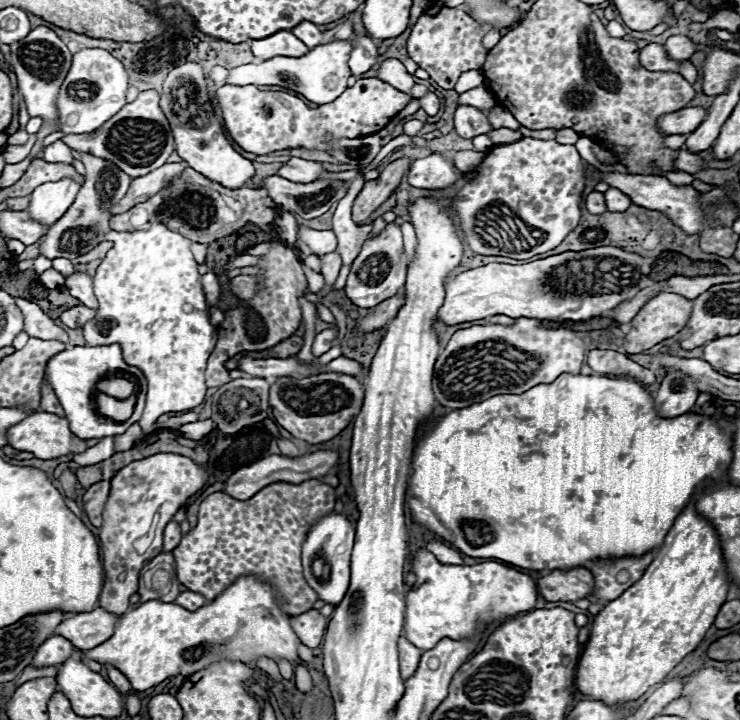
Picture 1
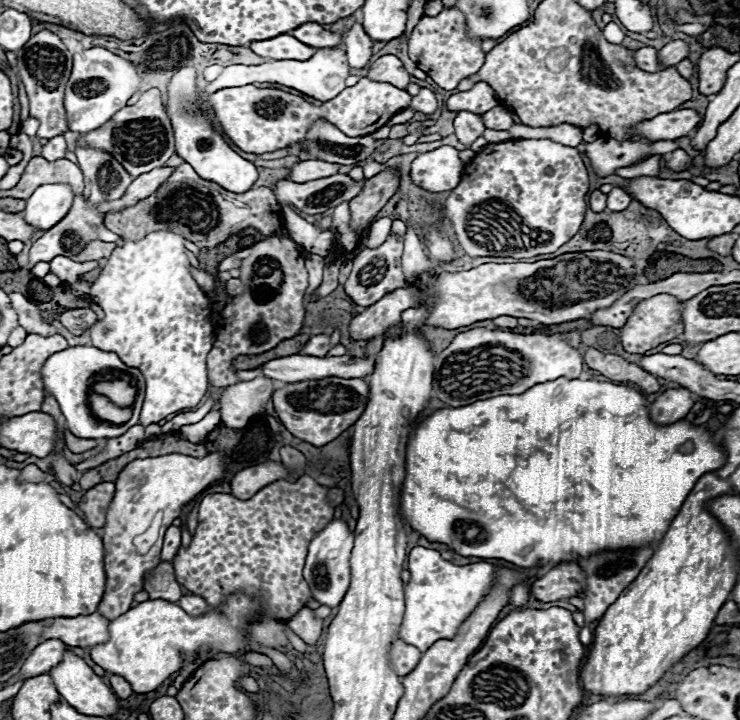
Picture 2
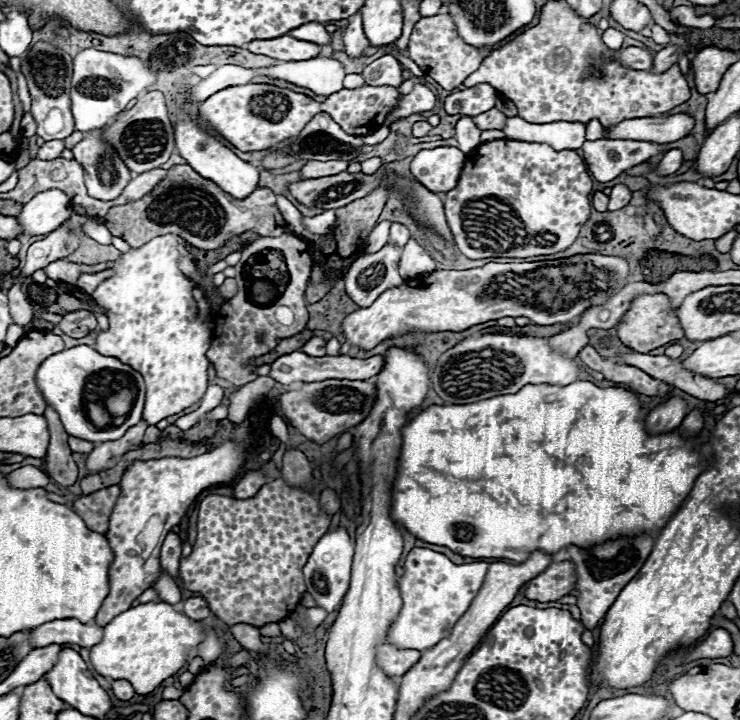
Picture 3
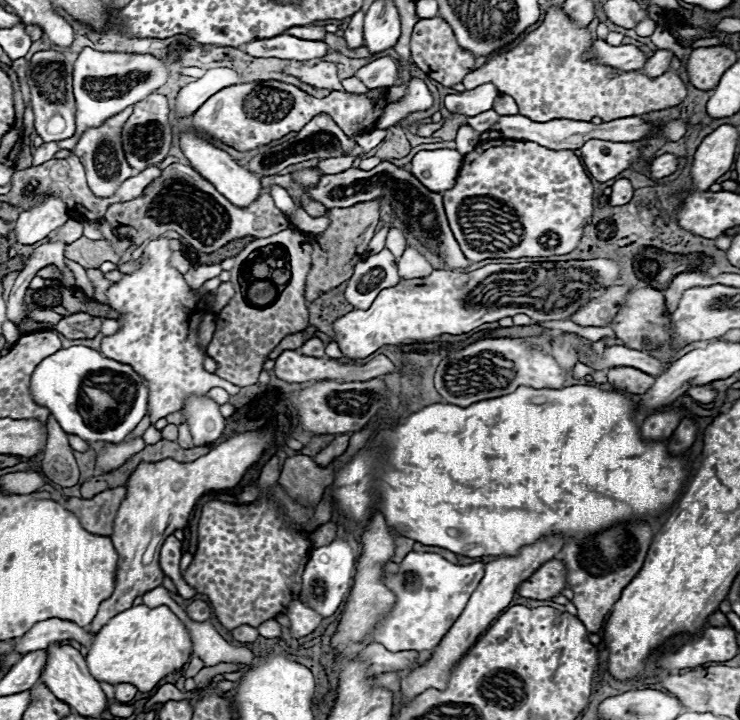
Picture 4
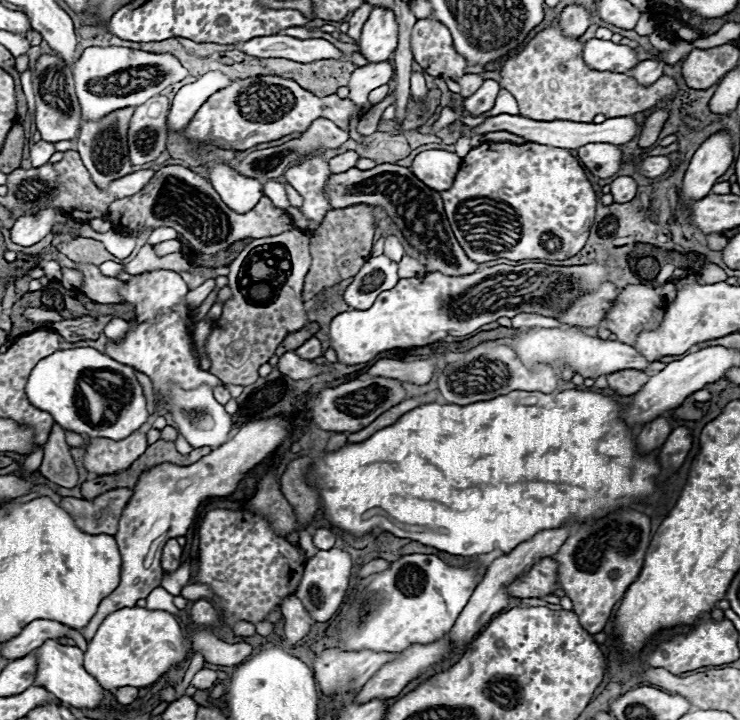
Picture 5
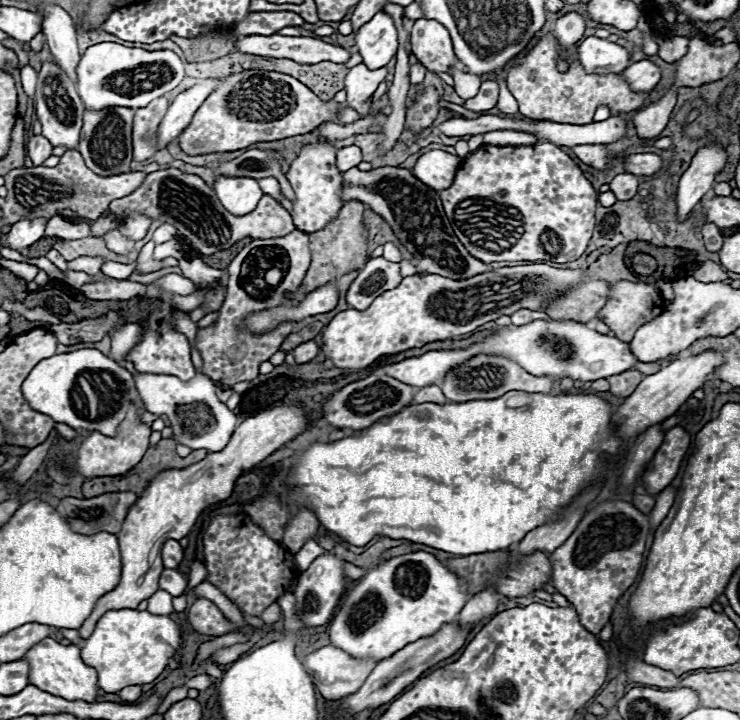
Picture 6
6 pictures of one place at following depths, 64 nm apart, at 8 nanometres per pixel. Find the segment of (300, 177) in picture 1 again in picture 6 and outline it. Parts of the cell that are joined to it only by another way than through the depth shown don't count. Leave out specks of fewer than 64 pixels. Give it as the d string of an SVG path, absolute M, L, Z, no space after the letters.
M348 146L348 148L342 148L336 156L336 166L340 172L346 172L354 166L358 166L362 162L362 152L358 146Z

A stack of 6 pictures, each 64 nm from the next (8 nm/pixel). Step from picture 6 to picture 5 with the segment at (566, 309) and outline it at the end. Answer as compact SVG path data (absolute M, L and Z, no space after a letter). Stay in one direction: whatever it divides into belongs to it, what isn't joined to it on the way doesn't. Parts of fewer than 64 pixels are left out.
M606 282L602 284L602 288L598 288L598 292L590 294L590 296L580 296L578 300L574 300L574 304L558 318L562 324L574 324L574 326L598 326L608 310L614 306L614 300L618 298L620 288Z

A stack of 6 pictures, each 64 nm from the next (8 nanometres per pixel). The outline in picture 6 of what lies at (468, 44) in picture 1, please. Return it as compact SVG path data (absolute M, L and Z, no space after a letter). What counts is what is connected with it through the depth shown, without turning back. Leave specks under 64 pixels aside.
M420 18L412 28L412 54L430 72L448 72L450 68L462 68L460 60L452 50L448 30L436 22Z

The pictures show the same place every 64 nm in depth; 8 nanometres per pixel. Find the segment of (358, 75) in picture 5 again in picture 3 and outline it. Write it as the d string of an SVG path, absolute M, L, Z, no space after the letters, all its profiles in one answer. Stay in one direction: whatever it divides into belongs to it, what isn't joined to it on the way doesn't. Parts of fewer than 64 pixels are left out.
M386 54L386 56L374 60L370 66L364 68L362 76L364 76L366 84L394 84L398 88L404 82L402 66L392 54Z

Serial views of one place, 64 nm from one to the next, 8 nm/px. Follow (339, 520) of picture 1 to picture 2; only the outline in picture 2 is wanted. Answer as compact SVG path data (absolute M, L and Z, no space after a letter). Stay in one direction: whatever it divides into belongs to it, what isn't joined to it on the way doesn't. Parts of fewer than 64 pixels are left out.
M334 518L320 530L308 544L308 556L304 564L304 580L308 582L314 600L324 606L338 606L350 584L350 552L354 546L354 534L348 530L348 524L340 518Z

